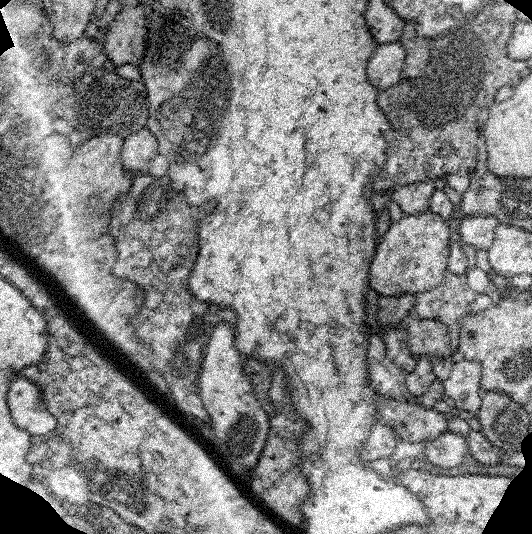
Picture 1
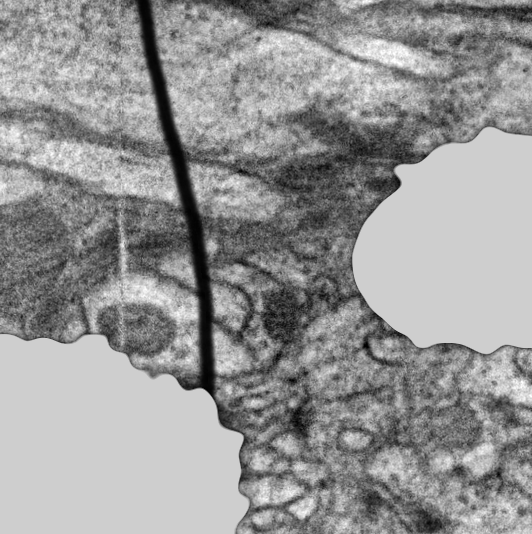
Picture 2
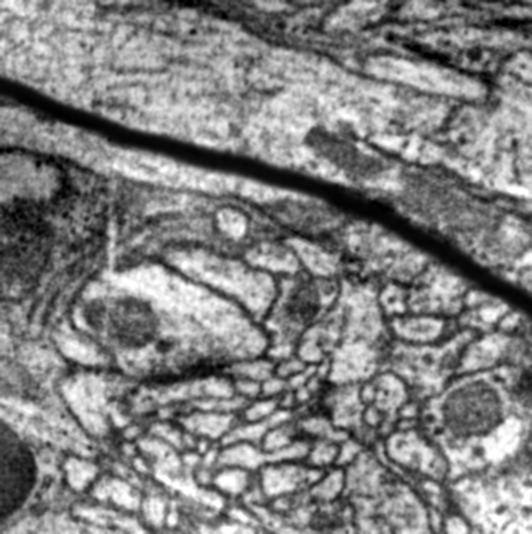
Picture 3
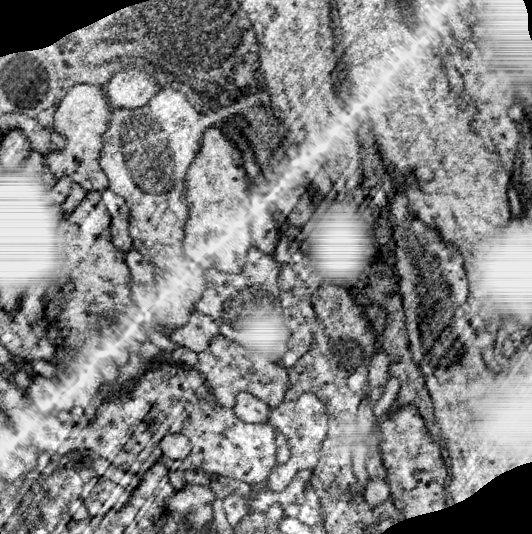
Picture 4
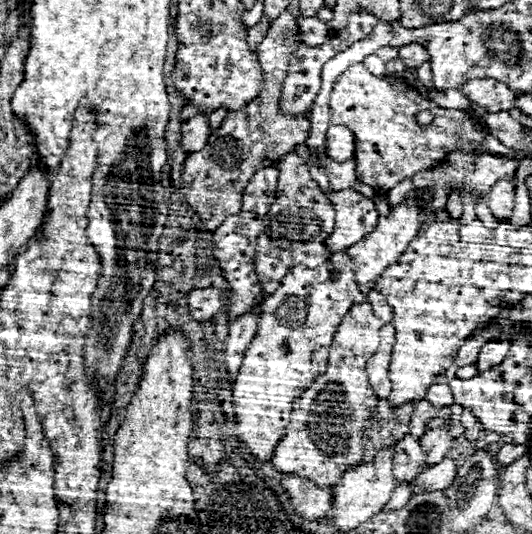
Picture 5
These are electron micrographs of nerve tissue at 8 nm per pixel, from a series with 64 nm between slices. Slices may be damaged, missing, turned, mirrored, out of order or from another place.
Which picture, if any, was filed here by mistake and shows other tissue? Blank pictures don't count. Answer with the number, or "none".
1

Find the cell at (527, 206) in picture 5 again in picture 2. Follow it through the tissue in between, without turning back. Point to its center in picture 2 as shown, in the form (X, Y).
(264, 517)

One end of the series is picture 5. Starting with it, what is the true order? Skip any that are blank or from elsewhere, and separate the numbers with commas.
5, 4, 2, 3

